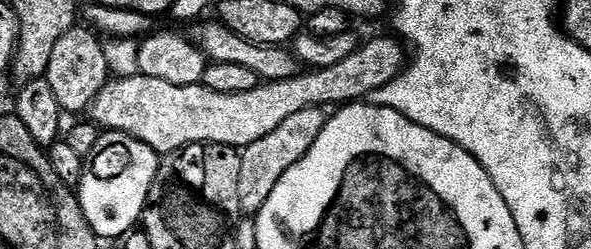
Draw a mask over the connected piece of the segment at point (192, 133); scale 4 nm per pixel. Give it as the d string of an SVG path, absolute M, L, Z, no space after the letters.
M393 37L371 38L347 55L343 63L335 63L335 67L301 71L291 79L267 81L239 95L219 95L219 91L211 91L203 83L176 85L140 75L118 77L99 91L91 106L91 117L102 130L131 135L159 155L172 155L189 145L204 144L230 145L243 151L251 143L271 135L275 127L283 124L283 119L298 111L361 103L379 91L379 87L387 87L407 68L406 46Z

